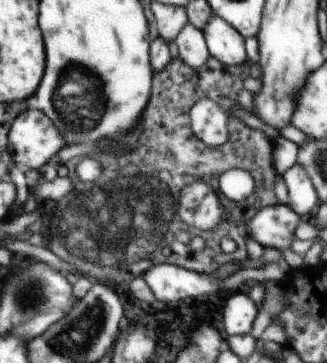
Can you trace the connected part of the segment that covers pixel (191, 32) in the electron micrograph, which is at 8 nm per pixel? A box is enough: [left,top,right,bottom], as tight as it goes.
[175,24,211,69]

